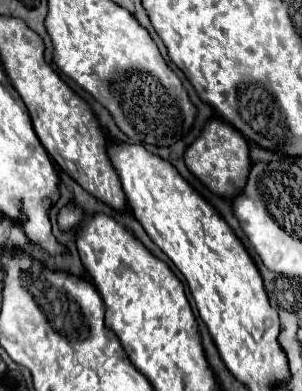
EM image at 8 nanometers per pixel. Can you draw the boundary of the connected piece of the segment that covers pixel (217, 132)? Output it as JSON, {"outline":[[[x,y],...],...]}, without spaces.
{"outline":[[[212,119],[204,125],[200,137],[186,149],[184,153],[186,167],[216,195],[224,199],[234,199],[242,193],[248,173],[250,173],[250,157],[248,157],[248,141],[240,131],[236,131],[226,121]]]}

